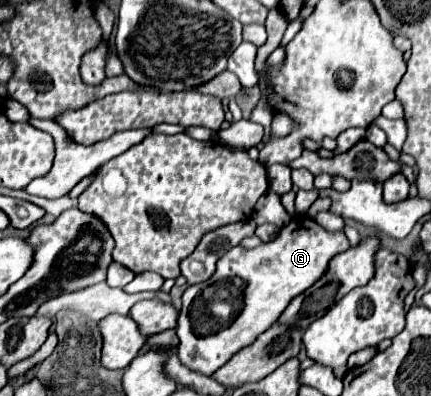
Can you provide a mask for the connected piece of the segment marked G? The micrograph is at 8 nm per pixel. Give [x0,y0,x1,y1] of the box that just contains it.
[177,215,347,375]

